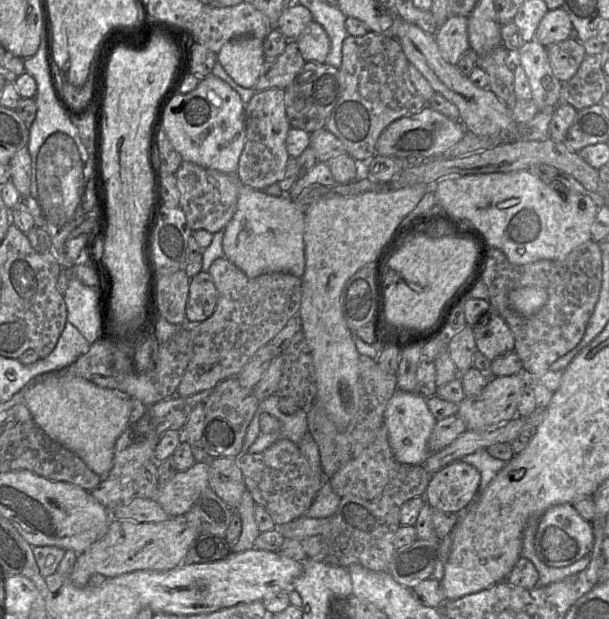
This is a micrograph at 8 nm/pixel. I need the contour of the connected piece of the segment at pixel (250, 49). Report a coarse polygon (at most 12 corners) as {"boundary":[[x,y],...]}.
{"boundary":[[233,38],[217,60],[238,85],[254,88],[264,42]]}

